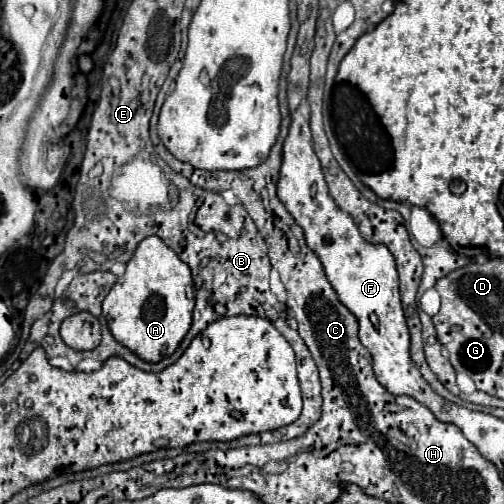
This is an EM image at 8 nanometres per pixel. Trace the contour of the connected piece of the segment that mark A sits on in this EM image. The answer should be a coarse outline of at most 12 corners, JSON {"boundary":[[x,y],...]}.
{"boundary":[[147,236],[109,290],[103,316],[147,362],[185,338],[189,266]]}

